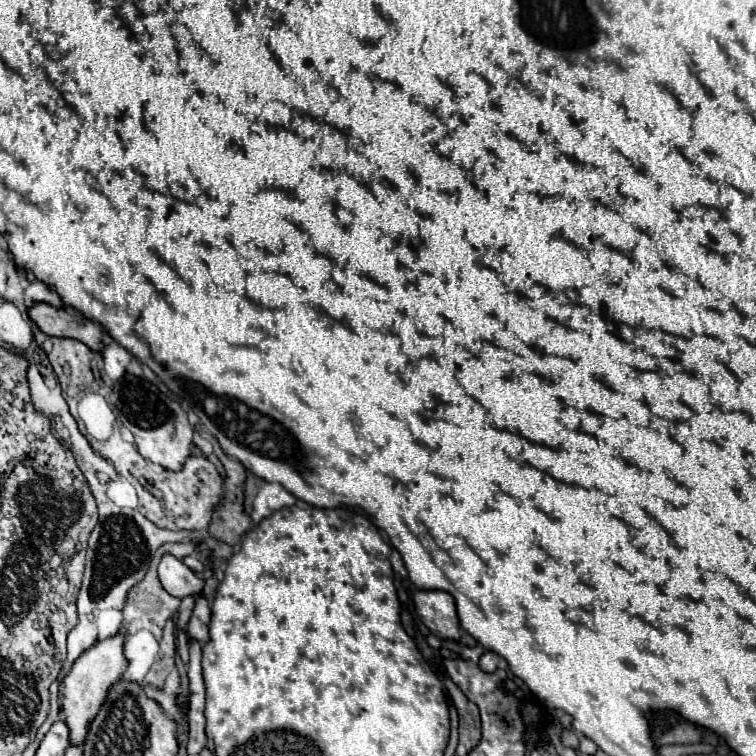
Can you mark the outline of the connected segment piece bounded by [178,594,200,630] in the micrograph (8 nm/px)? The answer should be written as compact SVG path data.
M192 594L192 596L186 596L182 598L182 604L180 604L180 614L178 614L178 626L182 630L186 630L186 624L190 620L190 614L192 614L192 608L194 608L194 602L200 594Z

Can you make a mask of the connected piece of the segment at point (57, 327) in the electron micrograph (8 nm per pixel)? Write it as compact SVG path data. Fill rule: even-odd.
M34 304L30 308L30 318L38 324L38 328L48 336L62 336L74 338L84 342L90 350L102 352L104 350L104 328L92 320L72 314L66 308L54 308L50 304Z

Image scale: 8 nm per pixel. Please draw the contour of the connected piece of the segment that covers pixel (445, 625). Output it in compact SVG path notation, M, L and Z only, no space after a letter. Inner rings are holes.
M418 590L414 594L416 612L430 632L442 640L460 640L460 624L454 598L440 590Z

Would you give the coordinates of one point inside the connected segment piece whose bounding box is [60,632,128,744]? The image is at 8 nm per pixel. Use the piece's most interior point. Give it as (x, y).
(86, 686)

